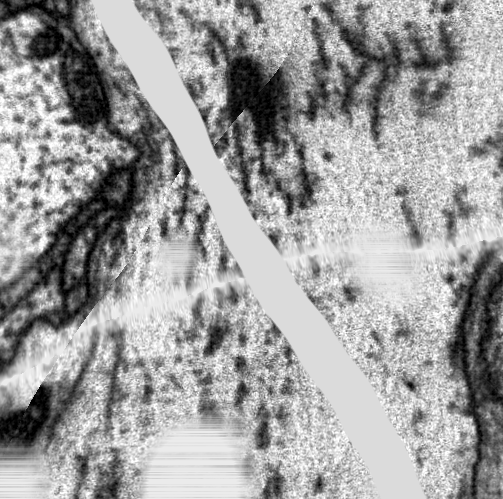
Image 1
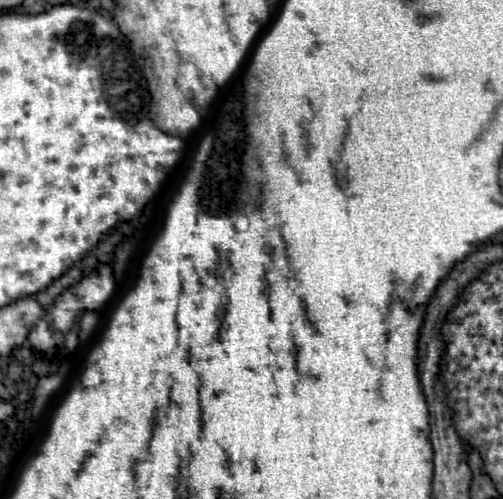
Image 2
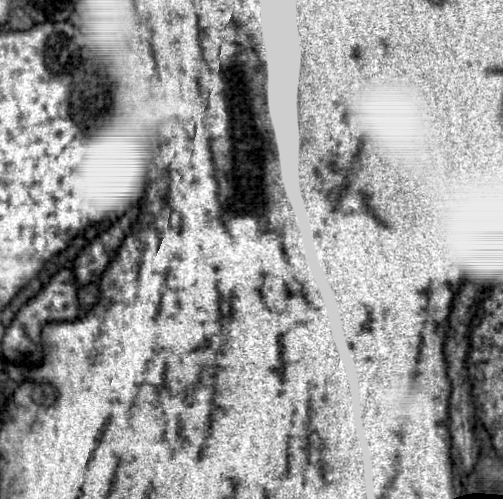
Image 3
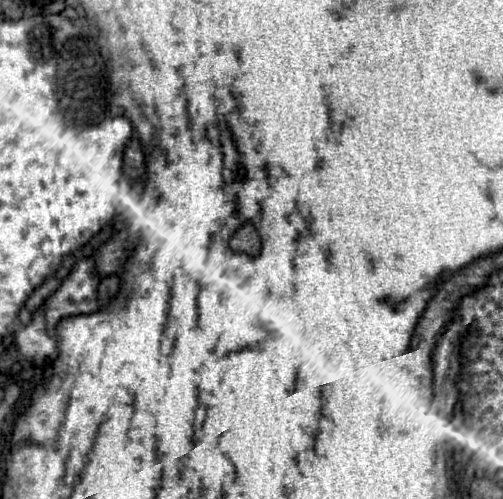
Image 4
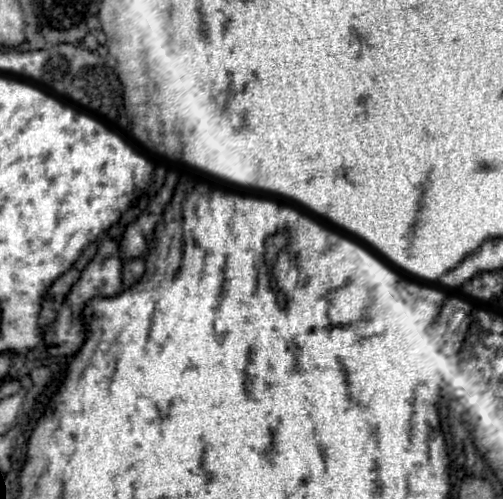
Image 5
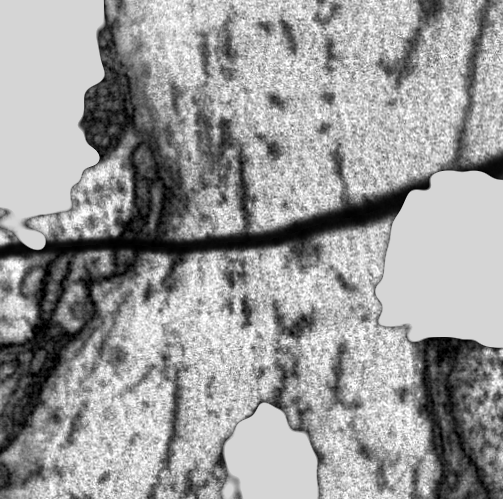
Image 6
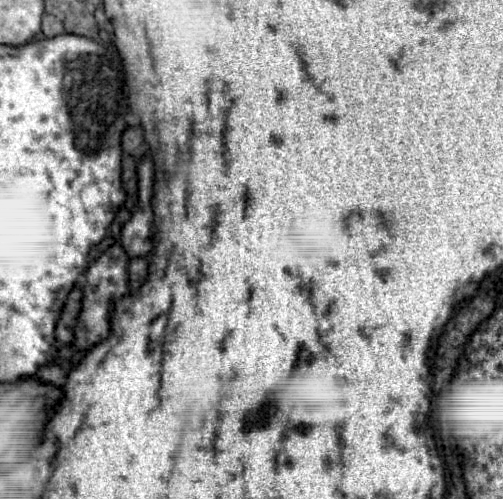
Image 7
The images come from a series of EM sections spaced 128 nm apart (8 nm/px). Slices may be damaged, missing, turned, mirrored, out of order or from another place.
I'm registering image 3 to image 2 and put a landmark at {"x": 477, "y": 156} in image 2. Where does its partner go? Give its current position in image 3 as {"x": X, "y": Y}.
{"x": 495, "y": 145}

